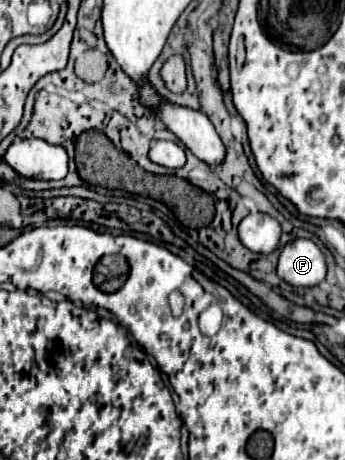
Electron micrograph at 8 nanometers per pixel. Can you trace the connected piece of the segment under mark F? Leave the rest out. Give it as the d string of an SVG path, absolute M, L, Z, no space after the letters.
M307 238L289 242L277 264L277 274L291 286L317 286L325 280L325 256L319 246Z

